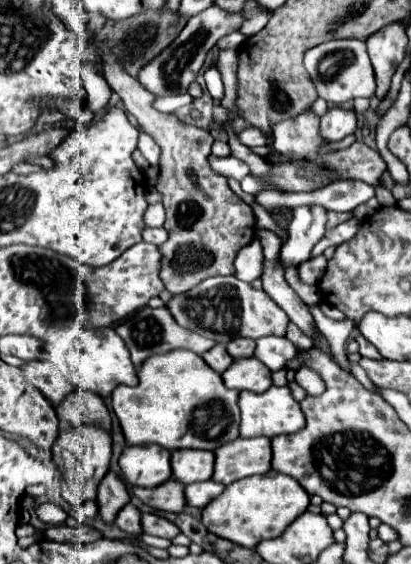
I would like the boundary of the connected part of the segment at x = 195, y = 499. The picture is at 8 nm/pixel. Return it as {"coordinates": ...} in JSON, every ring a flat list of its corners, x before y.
{"coordinates":[[202,481,202,483,186,485,186,489,184,489,186,505,190,505,190,507,206,507,222,491,224,491,224,485,214,483,214,481]]}

